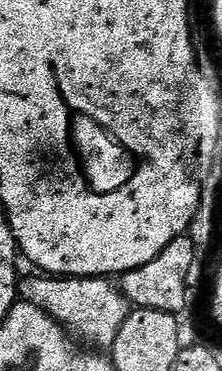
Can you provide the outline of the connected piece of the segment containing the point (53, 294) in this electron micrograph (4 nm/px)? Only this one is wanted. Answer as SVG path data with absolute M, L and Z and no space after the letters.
M31 274L29 278L23 276L19 279L18 299L24 303L35 305L45 310L60 325L67 329L70 335L80 341L87 341L92 347L99 350L109 350L115 344L117 334L131 311L130 300L122 292L122 289L106 277L48 277L41 274Z

